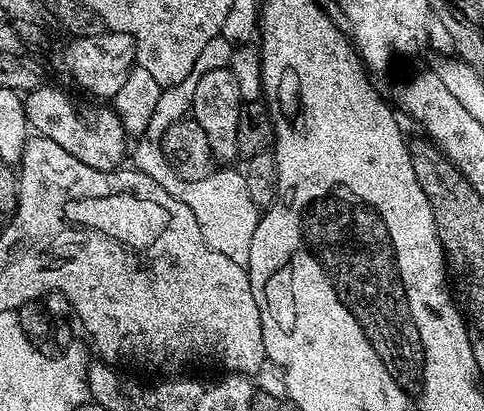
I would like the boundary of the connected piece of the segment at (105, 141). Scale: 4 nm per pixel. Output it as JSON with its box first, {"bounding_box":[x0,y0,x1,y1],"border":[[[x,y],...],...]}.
{"bounding_box":[22,83,129,171],"border":[[[46,83],[30,90],[22,100],[28,126],[38,136],[53,139],[57,147],[65,147],[65,151],[69,151],[73,159],[81,159],[81,163],[97,167],[97,171],[118,169],[124,164],[129,153],[129,137],[114,108],[103,103],[78,105],[65,90],[54,89]]]}

